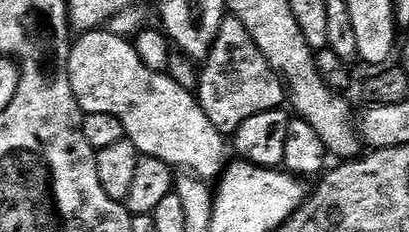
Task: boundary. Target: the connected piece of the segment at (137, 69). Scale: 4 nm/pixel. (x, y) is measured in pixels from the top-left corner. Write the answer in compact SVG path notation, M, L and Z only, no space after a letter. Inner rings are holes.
M84 32L72 44L69 79L75 98L79 100L79 108L84 114L117 115L127 132L126 140L133 142L144 157L161 159L176 170L201 177L208 183L222 177L229 161L229 145L228 142L227 145L223 142L226 141L224 134L220 133L217 127L213 127L213 123L209 123L209 115L205 115L205 111L199 105L198 96L181 87L180 83L175 82L167 73L149 71L149 67L141 63L141 55L137 55L130 40L126 41L115 33L105 32Z

